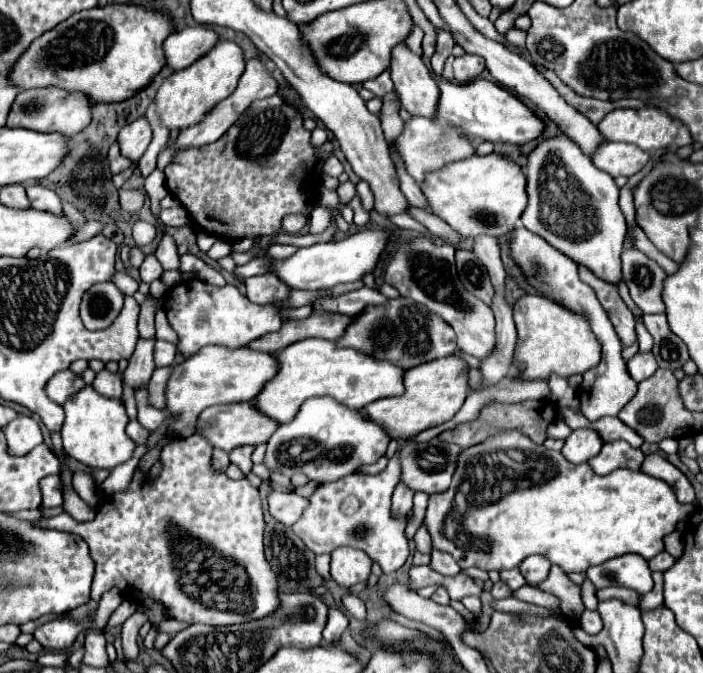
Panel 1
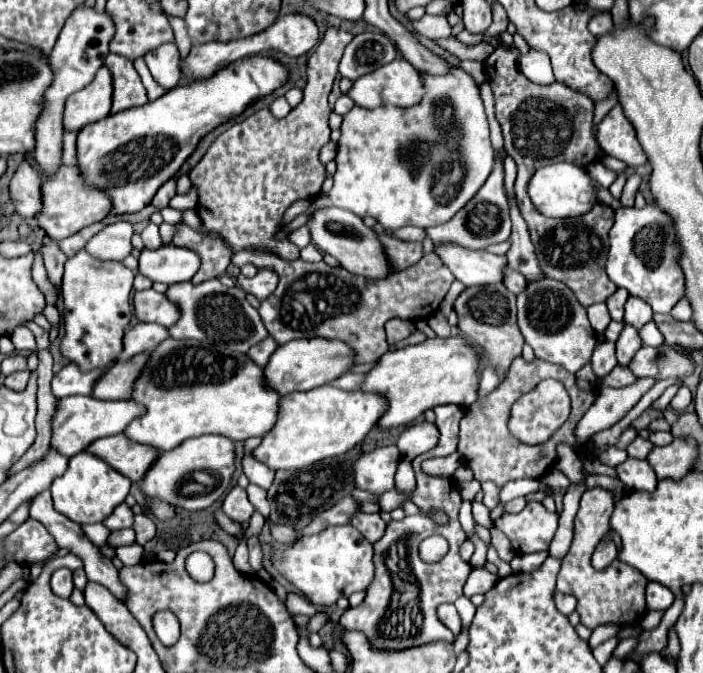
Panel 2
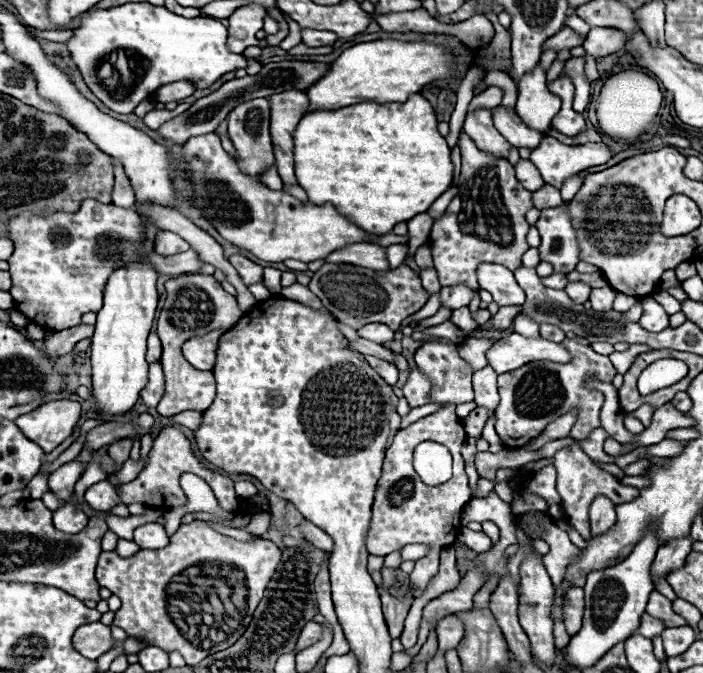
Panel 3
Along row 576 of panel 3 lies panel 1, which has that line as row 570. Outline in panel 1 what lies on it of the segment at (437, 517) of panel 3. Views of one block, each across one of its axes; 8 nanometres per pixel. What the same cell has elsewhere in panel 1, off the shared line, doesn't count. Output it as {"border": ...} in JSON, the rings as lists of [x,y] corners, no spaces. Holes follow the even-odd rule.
{"border":[[[412,566],[409,570],[412,585],[416,588],[432,586],[432,584],[444,584],[444,576],[434,572],[430,566]]]}

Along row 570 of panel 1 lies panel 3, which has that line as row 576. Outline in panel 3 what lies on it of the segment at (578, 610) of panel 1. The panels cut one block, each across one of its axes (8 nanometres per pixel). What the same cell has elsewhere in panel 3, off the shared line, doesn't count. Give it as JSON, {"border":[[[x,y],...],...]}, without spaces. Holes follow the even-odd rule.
{"border":[[[546,520],[544,540],[550,544],[550,552],[548,552],[548,558],[542,558],[542,562],[552,578],[552,586],[558,588],[566,574],[566,568],[578,560],[580,548],[576,548],[570,542],[568,534],[564,530],[560,530],[552,520]]]}

